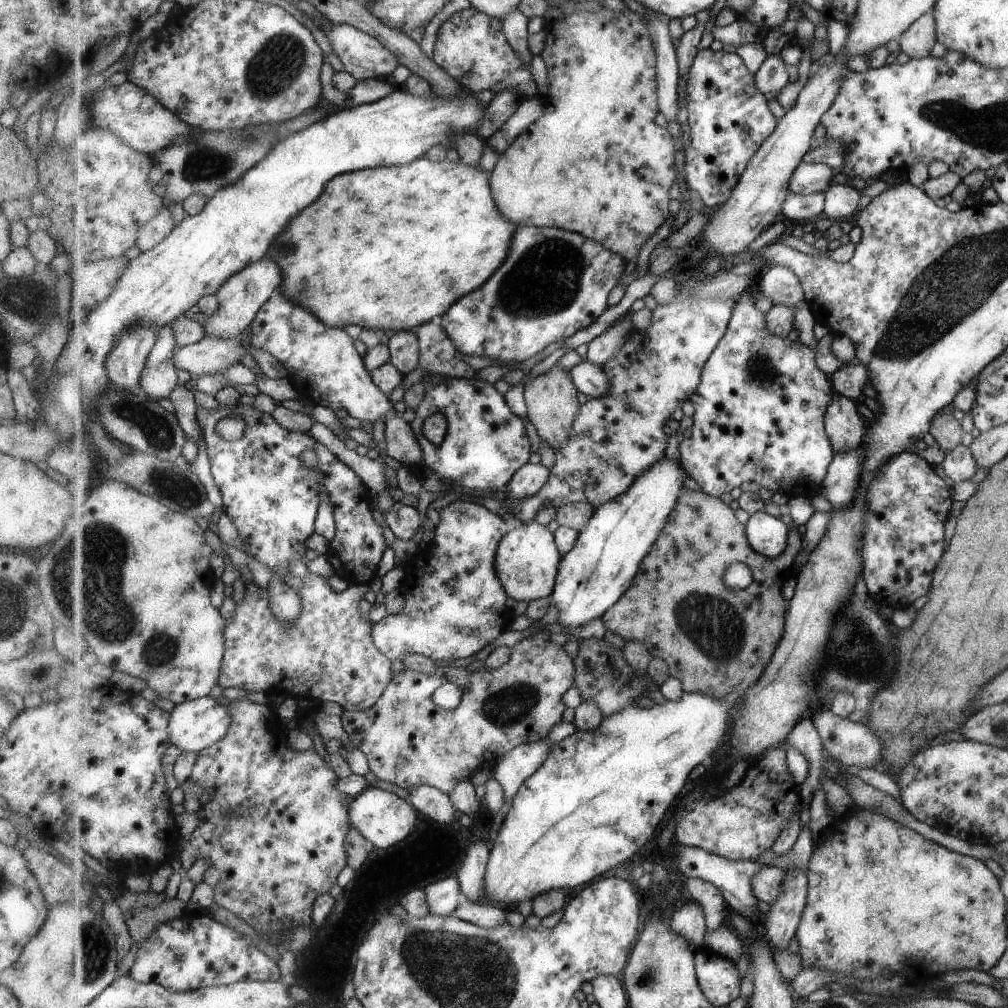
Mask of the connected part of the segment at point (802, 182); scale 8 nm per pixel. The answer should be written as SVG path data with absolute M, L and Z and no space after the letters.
M801 163L792 176L790 190L793 193L810 195L815 193L825 194L833 186L833 178L839 171L832 169L825 163Z

